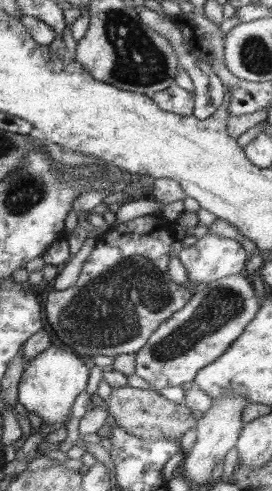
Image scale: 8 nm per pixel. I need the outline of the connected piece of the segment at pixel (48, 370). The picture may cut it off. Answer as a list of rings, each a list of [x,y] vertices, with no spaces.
[[[51,345],[27,362],[18,385],[18,400],[27,411],[33,411],[43,420],[41,428],[35,430],[37,434],[45,436],[66,426],[72,416],[71,406],[75,398],[86,390],[89,376],[86,359],[64,346]]]

